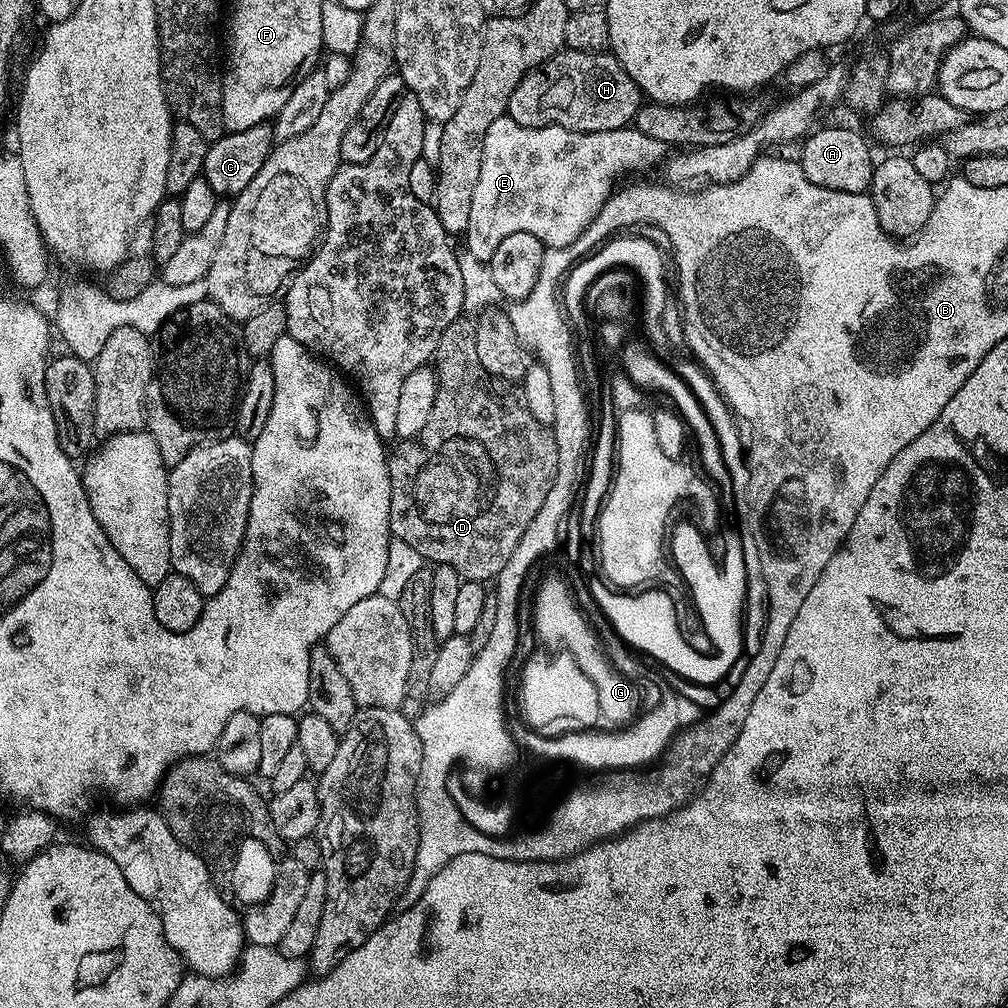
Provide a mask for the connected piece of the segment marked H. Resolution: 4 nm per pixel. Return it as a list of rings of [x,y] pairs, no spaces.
[[[564,48],[545,64],[531,68],[514,86],[506,113],[514,122],[531,128],[565,128],[571,132],[597,132],[629,127],[642,103],[640,87],[622,70],[611,51],[583,52]]]

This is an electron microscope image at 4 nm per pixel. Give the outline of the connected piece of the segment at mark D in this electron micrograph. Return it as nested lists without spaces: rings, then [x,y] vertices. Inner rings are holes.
[[[461,314],[438,338],[434,357],[434,371],[438,394],[434,410],[418,437],[418,442],[408,442],[404,448],[391,449],[388,457],[390,474],[390,526],[389,533],[401,544],[414,546],[417,555],[433,565],[454,566],[464,580],[495,581],[514,546],[522,542],[522,534],[534,522],[546,494],[557,485],[558,446],[556,437],[545,425],[539,424],[523,406],[503,408],[488,393],[484,385],[486,373],[478,362],[476,330],[473,321]]]

